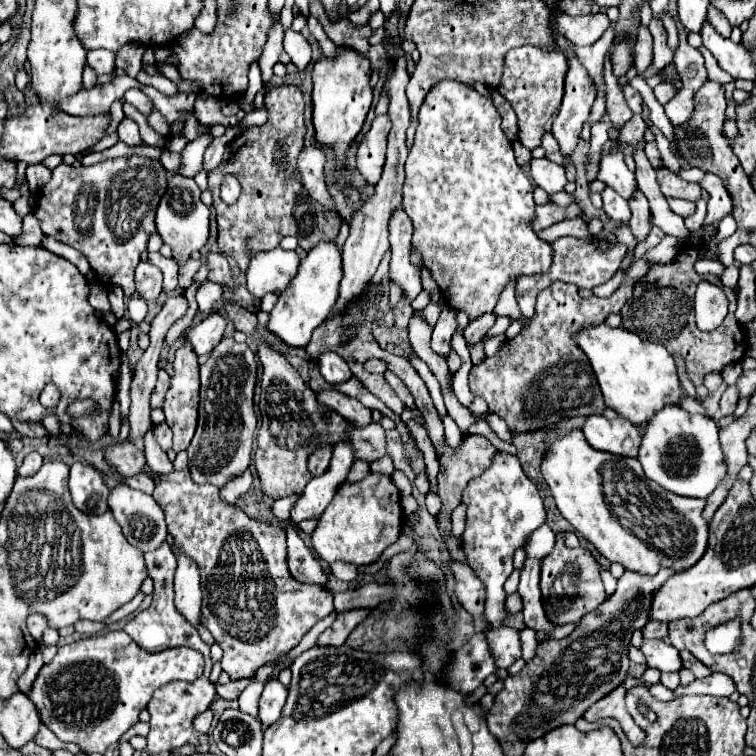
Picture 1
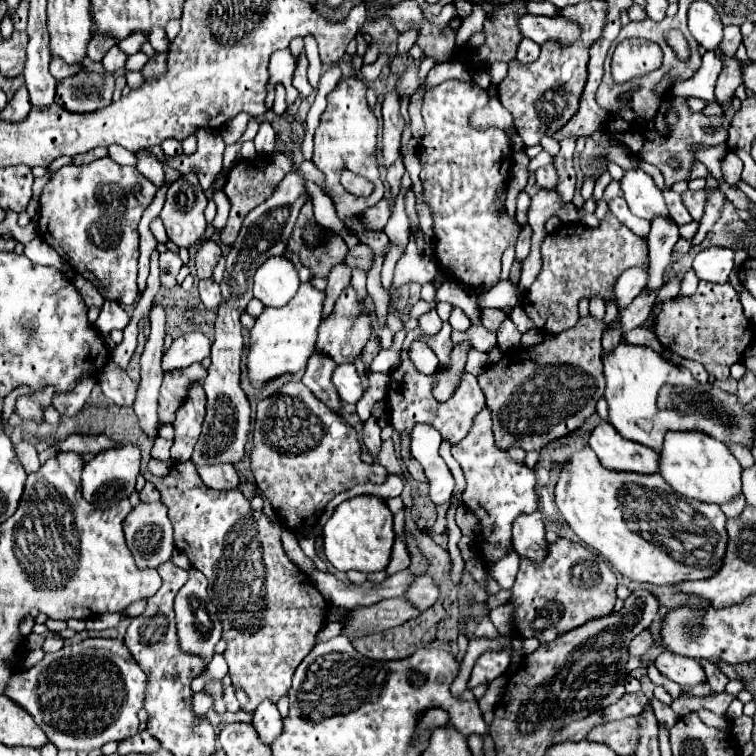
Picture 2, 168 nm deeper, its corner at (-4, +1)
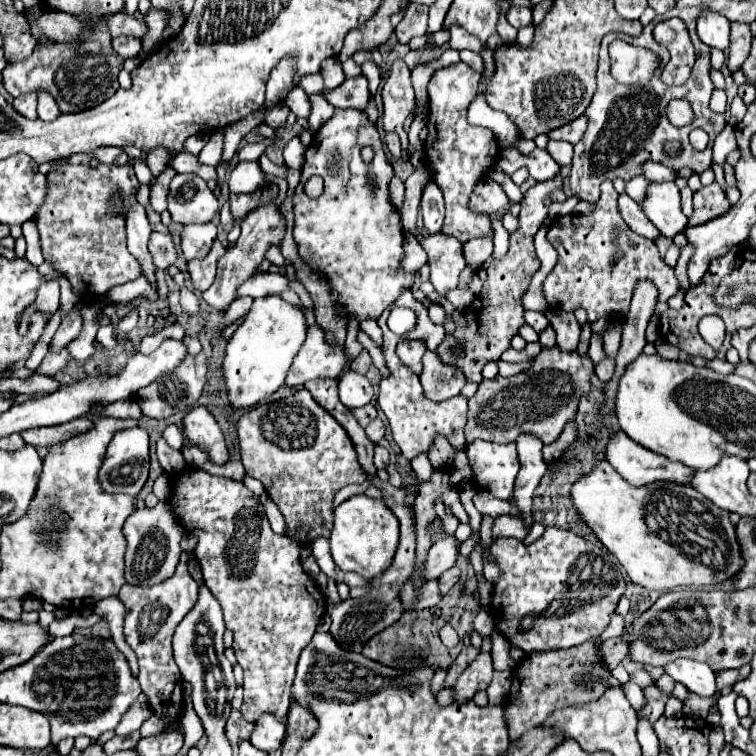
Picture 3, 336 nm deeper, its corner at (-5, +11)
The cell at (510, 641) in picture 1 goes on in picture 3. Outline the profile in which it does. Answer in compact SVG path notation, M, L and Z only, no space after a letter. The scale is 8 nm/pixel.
M485 637L481 645L481 653L475 657L475 661L469 663L469 667L455 681L453 701L469 701L477 691L487 689L493 677L493 661L489 651L491 651L491 639Z

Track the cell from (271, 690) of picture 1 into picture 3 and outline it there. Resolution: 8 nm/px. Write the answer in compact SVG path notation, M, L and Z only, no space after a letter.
M265 713L255 723L255 731L251 735L251 745L255 745L259 751L271 753L281 747L285 737L285 725L279 723L273 715Z

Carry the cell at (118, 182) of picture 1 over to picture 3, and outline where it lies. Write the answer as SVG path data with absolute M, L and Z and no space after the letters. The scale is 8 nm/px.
M99 163L97 169L91 169L89 165L59 165L47 175L49 193L41 207L41 211L35 215L37 231L39 231L39 243L41 253L45 261L53 263L55 271L59 271L73 287L73 291L83 297L83 289L89 293L101 297L111 287L129 283L141 275L139 263L135 257L127 251L127 237L125 237L125 213L131 205L135 205L135 193L139 187L139 181L135 177L135 171L131 165L103 165Z

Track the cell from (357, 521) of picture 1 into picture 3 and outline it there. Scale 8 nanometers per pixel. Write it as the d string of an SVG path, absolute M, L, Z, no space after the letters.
M355 495L335 509L335 527L331 531L331 555L341 571L353 571L371 581L391 565L399 543L399 521L381 499Z

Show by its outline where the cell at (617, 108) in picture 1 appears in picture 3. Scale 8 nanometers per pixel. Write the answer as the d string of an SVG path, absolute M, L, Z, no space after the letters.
M581 115L579 119L571 121L571 123L563 125L563 127L559 127L559 129L555 129L555 131L547 133L547 135L549 135L549 139L567 141L567 143L575 145L575 143L577 143L577 141L583 137L583 133L585 133L585 127L587 127L587 119L585 119L585 115Z

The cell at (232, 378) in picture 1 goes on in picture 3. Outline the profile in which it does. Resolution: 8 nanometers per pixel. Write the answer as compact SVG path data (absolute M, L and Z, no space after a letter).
M271 201L265 207L259 207L259 209L251 211L245 217L245 221L241 223L241 237L239 237L239 241L235 245L229 245L227 251L225 251L225 255L219 259L215 283L203 293L205 303L211 305L211 307L217 307L217 309L229 307L235 301L235 297L237 297L237 287L253 275L253 271L257 269L257 265L263 261L265 251L271 245L279 245L281 239L283 239L283 235L285 235L285 219L283 219L281 211L277 209L275 201Z

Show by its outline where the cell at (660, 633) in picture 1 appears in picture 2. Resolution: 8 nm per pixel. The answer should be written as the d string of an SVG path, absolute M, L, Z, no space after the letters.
M646 629L646 631L638 633L634 641L630 641L628 651L630 651L630 655L640 657L640 655L644 655L652 645L654 645L654 635L652 635L652 631L650 631L650 629Z

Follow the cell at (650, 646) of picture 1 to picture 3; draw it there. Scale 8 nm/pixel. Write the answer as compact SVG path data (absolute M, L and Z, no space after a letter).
M677 659L669 665L665 665L665 673L673 677L677 683L685 685L689 693L701 695L701 697L717 697L719 691L715 687L715 673L709 669L709 665L701 661L691 659Z

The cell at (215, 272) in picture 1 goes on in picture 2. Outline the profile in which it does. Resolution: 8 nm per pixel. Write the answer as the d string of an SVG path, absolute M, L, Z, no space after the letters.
M204 241L200 251L196 253L196 277L210 279L220 257L222 257L220 247L214 241Z

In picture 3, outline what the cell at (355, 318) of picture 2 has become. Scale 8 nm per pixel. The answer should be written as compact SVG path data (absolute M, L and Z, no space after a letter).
M313 325L313 327L309 327L307 339L305 339L303 347L299 349L299 353L287 373L285 385L297 389L309 379L337 377L339 371L343 371L345 361L347 361L345 349L329 345L325 341L323 329Z

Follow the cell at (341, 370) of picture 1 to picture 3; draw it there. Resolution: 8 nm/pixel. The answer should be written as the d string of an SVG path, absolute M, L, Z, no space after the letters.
M347 371L339 381L339 399L349 409L363 407L373 399L373 387L365 375Z

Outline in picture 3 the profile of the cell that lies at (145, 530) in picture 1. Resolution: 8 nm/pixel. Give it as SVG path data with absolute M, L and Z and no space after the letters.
M159 503L153 509L135 509L125 525L123 525L123 535L127 539L127 551L125 551L125 581L129 585L143 585L151 587L157 585L159 581L165 581L173 577L175 567L181 557L181 537L185 529L179 525L179 519L171 509L167 509L165 503Z

